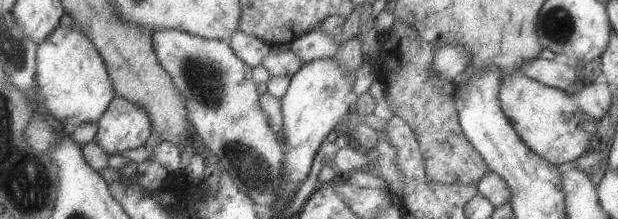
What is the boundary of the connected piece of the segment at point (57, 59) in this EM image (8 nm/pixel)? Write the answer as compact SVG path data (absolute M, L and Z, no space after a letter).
M57 25L53 33L37 45L35 85L41 111L63 121L69 129L85 123L97 123L115 97L113 83L97 47L73 25Z

